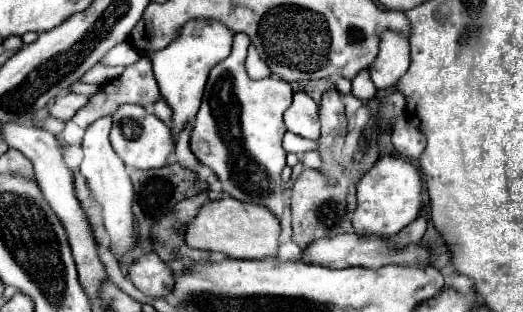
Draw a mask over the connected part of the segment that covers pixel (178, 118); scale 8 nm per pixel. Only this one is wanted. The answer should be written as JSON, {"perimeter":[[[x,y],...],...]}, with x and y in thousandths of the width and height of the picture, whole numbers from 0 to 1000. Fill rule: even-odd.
{"perimeter":[[[380,58],[380,64],[365,64],[354,90],[346,90],[342,122],[335,135],[327,135],[315,160],[300,160],[281,179],[293,205],[296,250],[300,250],[304,288],[312,301],[312,321],[323,333],[323,346],[331,359],[327,365],[331,442],[338,442],[338,429],[373,385],[396,244],[411,205],[419,205],[423,192],[430,192],[438,179],[442,141],[446,141],[446,103],[434,83],[426,83],[423,71]]]}

